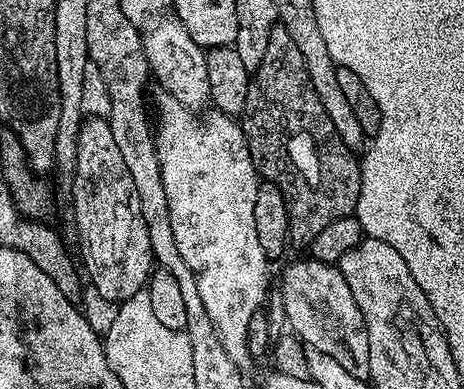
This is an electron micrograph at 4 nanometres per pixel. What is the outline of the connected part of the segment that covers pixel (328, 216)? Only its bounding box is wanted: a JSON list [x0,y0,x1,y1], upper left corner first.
[241,25,361,247]

